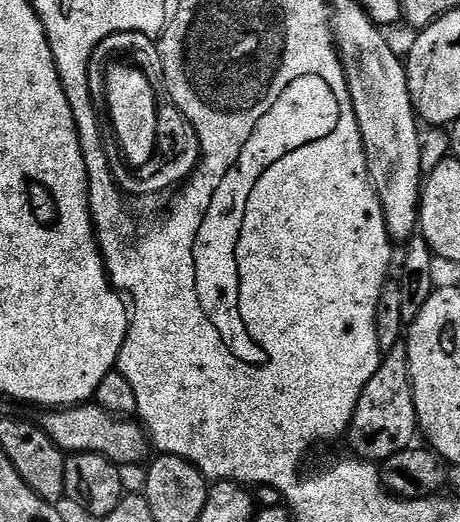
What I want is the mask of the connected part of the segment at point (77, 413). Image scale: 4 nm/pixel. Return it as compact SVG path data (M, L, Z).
M85 404L71 408L56 408L45 414L48 415L42 419L44 431L50 436L50 440L54 440L54 444L65 452L101 454L103 458L109 458L111 462L124 468L131 462L143 463L149 457L150 439L143 425L106 412L101 406Z

